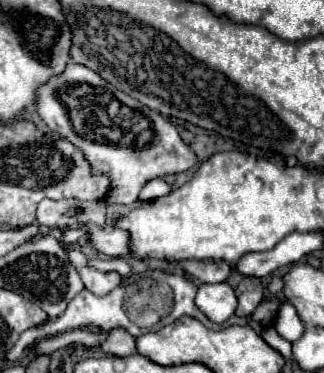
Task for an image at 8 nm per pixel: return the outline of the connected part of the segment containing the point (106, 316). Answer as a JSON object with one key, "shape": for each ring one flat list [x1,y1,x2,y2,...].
{"shape":[[119,285,117,289,113,289,109,295,105,297,97,297,93,293,89,293,87,289,83,289,65,309,63,315,59,315,57,319,51,319,47,323,43,323,39,329,41,329,41,337,53,337,53,335,59,335,59,333,65,333,65,331,73,331,73,329,79,329,79,327,97,327,97,329,105,329,105,331,111,331,115,327,123,327,127,329,133,337,139,337,145,333,145,329,139,329,135,323,131,323,123,311,123,297,125,297,125,287]]}

